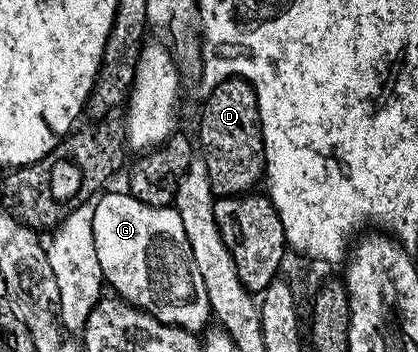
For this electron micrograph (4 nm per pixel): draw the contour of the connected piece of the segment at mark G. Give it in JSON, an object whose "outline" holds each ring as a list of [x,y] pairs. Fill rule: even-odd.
{"outline":[[[104,192],[95,199],[94,205],[91,207],[94,212],[94,252],[98,252],[98,264],[104,273],[105,283],[110,287],[113,286],[115,293],[119,297],[124,298],[139,310],[144,310],[150,316],[154,316],[162,324],[167,326],[177,326],[183,330],[191,330],[200,332],[209,325],[212,318],[212,309],[210,308],[210,296],[206,296],[206,284],[202,284],[202,275],[198,272],[198,264],[194,264],[194,252],[190,252],[190,240],[186,238],[186,228],[182,226],[182,216],[178,216],[178,212],[172,206],[151,206],[136,197],[131,192],[123,192],[124,194],[108,194]]]}

